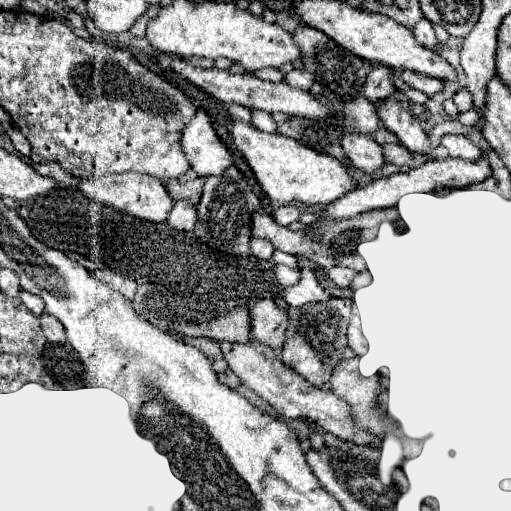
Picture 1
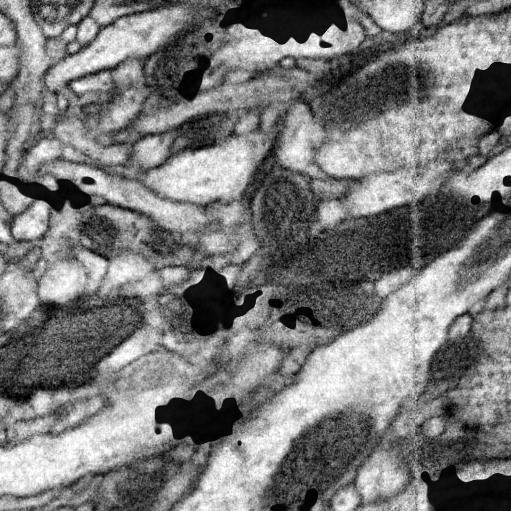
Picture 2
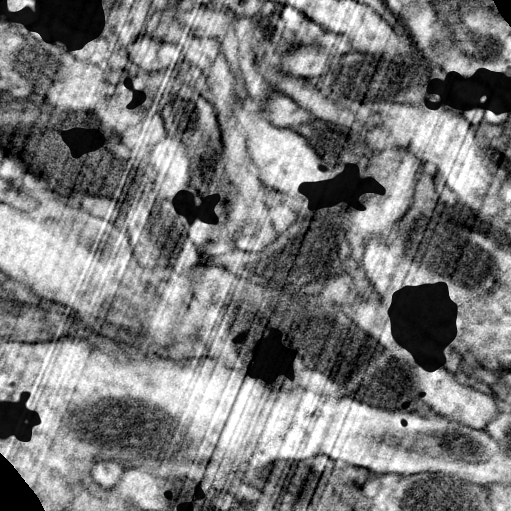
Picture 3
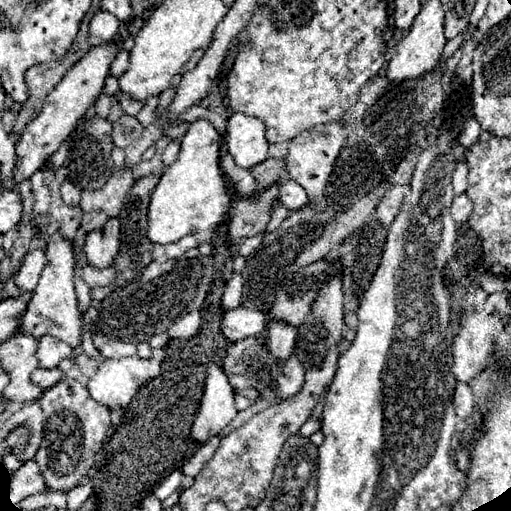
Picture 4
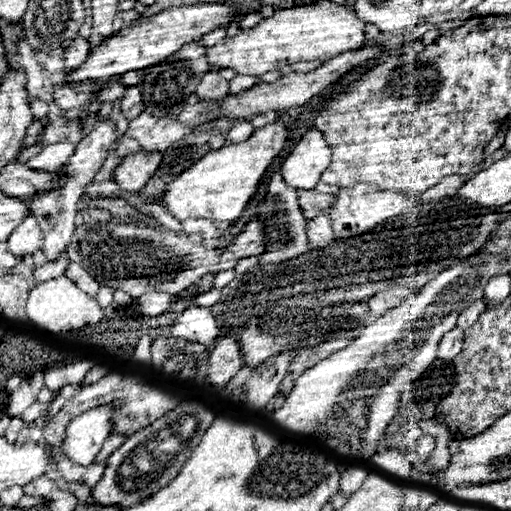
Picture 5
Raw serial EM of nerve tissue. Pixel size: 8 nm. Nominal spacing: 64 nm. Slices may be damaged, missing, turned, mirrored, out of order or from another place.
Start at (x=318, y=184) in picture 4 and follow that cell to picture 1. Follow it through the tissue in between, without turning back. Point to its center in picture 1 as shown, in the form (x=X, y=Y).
(x=144, y=198)

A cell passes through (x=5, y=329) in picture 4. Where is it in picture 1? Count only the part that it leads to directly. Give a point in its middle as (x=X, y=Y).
(x=387, y=192)

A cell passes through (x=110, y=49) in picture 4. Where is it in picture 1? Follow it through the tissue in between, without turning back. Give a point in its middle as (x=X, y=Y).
(x=373, y=38)

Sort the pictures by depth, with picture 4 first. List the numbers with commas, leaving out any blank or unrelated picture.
4, 5, 1, 2, 3

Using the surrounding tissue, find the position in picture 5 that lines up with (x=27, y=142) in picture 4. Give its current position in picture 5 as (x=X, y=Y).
(x=125, y=44)

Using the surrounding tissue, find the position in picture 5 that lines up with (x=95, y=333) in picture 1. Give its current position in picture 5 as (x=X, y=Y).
(x=409, y=348)

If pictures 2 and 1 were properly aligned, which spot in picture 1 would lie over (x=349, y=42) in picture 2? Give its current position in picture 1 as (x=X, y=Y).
(x=161, y=42)

